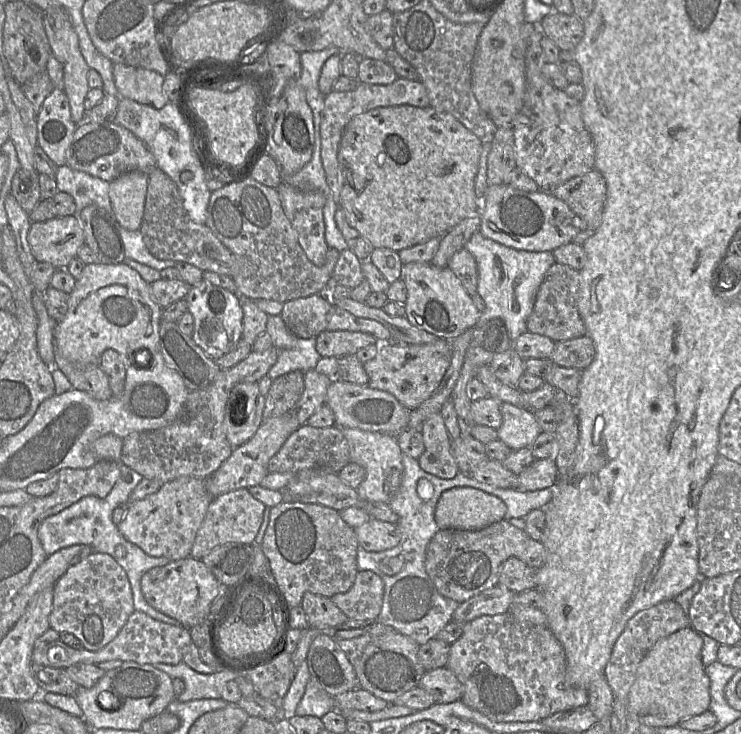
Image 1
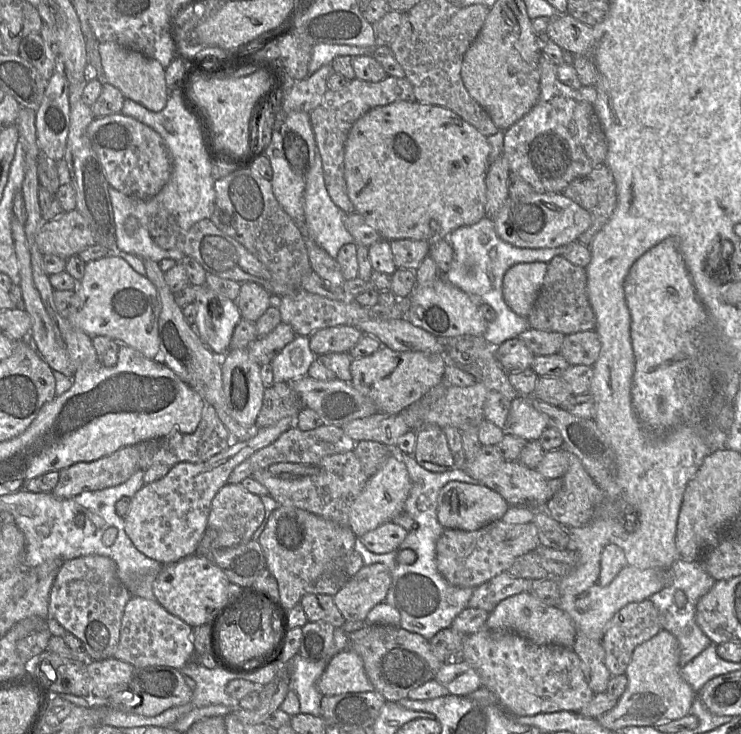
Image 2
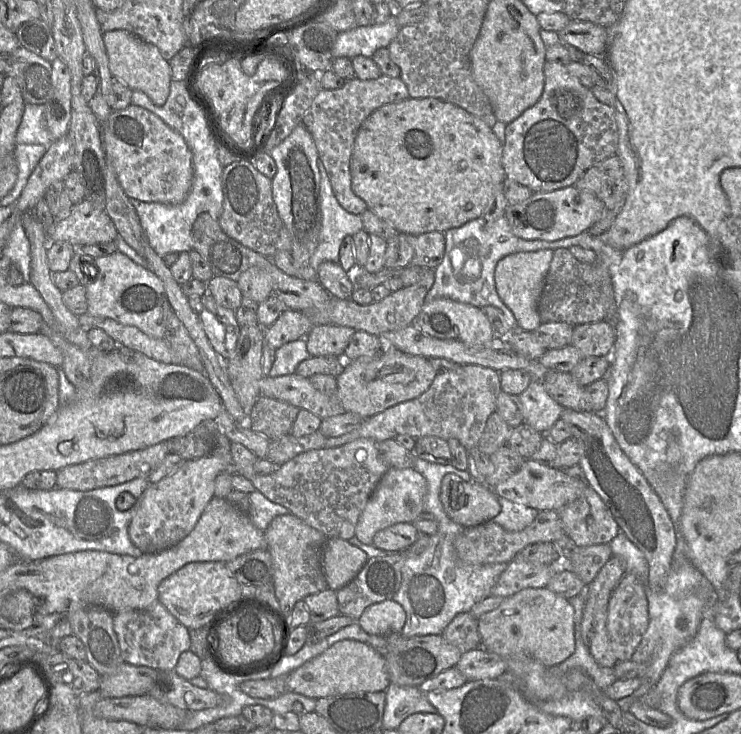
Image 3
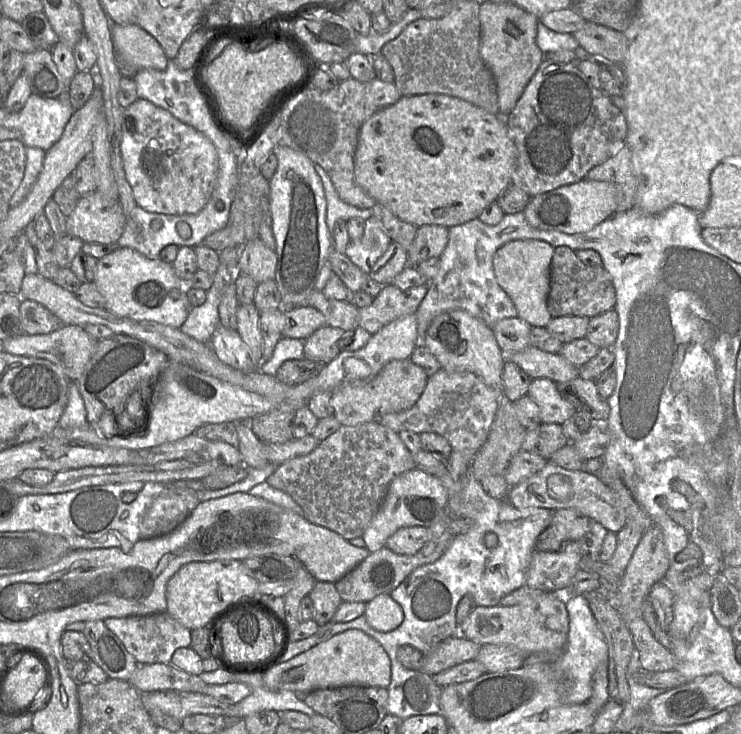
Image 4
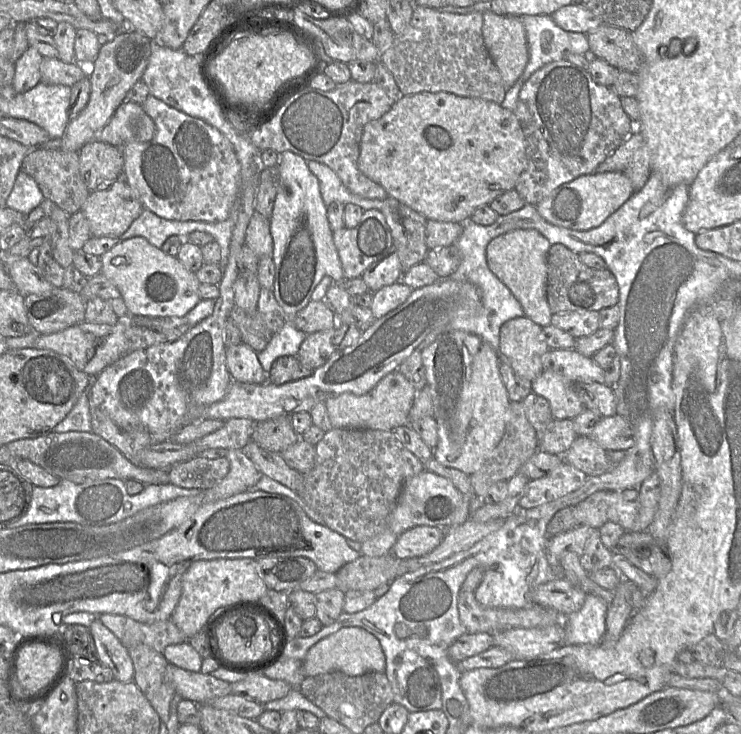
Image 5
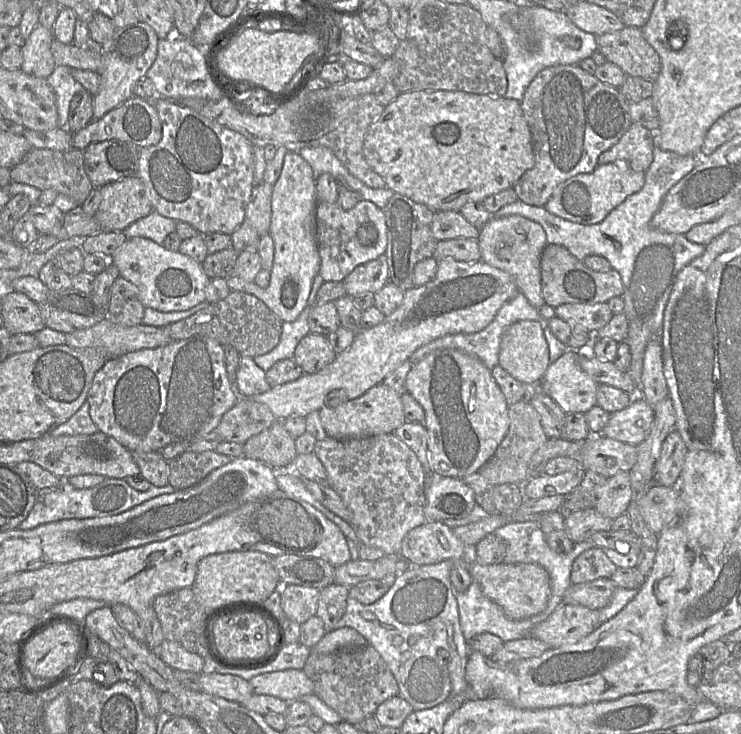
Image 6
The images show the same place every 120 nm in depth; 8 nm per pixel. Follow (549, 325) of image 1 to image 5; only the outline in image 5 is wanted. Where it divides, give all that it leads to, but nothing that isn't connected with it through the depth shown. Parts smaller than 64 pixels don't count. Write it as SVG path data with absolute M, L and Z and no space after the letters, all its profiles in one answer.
M553 244L547 257L547 302L552 314L580 311L600 311L617 305L619 286L606 267L593 269L585 265L577 253L563 244Z

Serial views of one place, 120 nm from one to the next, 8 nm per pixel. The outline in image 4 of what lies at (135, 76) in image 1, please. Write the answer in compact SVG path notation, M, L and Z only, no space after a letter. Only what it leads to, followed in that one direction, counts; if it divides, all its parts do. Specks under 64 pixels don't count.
M115 24L111 29L111 38L113 42L113 48L118 56L118 66L119 61L121 62L121 72L125 77L134 77L134 75L142 69L154 69L154 70L165 70L168 64L168 58L165 55L164 50L158 41L147 31L142 29L137 24Z

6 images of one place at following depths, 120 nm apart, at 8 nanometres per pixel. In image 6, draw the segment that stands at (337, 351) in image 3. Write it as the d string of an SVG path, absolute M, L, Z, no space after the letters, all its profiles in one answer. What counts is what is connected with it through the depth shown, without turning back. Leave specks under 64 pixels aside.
M310 332L298 343L293 360L305 374L313 374L331 364L336 355L327 335Z

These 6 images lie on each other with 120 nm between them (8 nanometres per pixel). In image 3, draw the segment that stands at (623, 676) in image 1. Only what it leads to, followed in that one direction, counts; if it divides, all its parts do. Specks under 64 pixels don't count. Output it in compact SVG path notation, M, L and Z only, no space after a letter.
M625 573L613 590L608 605L606 628L610 646L617 662L631 659L649 625L648 602L645 583L638 576Z

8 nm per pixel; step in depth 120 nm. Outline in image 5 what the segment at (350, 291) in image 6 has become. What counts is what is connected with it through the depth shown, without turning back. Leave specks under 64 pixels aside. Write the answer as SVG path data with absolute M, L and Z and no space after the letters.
M392 246L387 254L382 256L363 272L361 278L366 283L370 292L376 292L384 286L399 281L402 275L398 254Z

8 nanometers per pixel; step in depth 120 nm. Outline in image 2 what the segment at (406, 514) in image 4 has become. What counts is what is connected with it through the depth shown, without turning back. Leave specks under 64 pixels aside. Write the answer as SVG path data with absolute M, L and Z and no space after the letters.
M394 452L381 468L369 478L364 489L352 504L348 518L350 529L359 538L378 526L392 521L404 511L404 505L411 487L412 482L406 464Z

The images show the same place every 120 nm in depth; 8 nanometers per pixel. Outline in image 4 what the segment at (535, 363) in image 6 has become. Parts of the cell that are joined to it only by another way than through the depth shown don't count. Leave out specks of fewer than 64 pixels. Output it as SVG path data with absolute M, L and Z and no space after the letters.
M519 317L499 320L492 331L496 341L506 355L520 352L530 346L532 327Z

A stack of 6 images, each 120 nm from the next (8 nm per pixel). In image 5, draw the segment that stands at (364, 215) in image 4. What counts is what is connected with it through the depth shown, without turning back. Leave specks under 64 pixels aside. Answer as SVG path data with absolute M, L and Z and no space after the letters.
M307 161L307 165L319 181L321 196L326 207L331 203L339 202L343 205L356 204L363 211L370 209L380 210L382 208L382 200L365 199L351 193L328 166L317 161Z

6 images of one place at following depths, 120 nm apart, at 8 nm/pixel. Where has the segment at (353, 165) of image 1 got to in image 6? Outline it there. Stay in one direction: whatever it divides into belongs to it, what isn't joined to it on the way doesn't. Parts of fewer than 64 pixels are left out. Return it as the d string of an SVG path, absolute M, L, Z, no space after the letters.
M439 90L400 93L395 100L385 107L380 118L369 127L364 140L363 153L373 171L385 180L386 188L425 205L435 213L442 211L460 212L460 209L469 202L483 202L491 195L513 188L521 176L533 168L535 164L531 131L520 102L506 97L492 97L462 91Z

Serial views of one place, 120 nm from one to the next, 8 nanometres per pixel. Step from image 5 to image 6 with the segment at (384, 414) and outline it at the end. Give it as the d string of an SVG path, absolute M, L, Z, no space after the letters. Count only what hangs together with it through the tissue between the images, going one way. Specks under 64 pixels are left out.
M383 383L377 384L363 395L336 408L324 406L319 411L319 416L327 436L335 439L390 434L407 421L401 394Z

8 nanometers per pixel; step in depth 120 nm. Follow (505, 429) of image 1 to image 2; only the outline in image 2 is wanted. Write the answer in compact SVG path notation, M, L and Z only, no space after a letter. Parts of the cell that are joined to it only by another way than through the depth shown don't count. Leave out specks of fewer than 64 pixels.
M523 396L511 402L510 423L506 431L526 441L538 440L548 427L544 416Z

